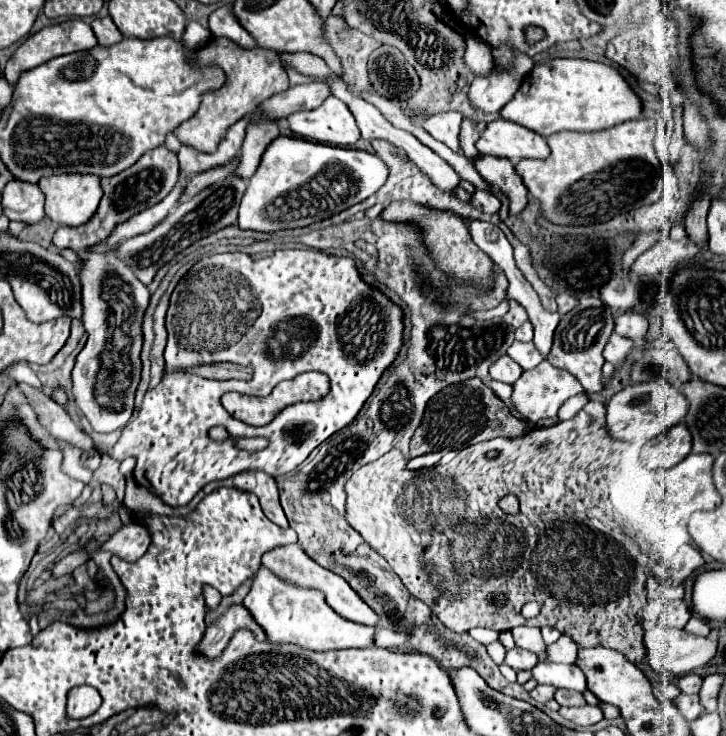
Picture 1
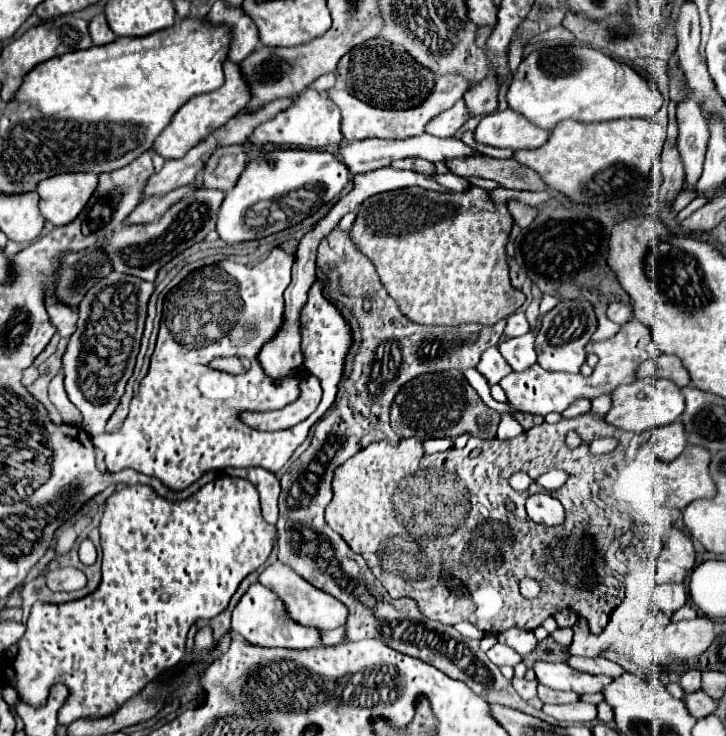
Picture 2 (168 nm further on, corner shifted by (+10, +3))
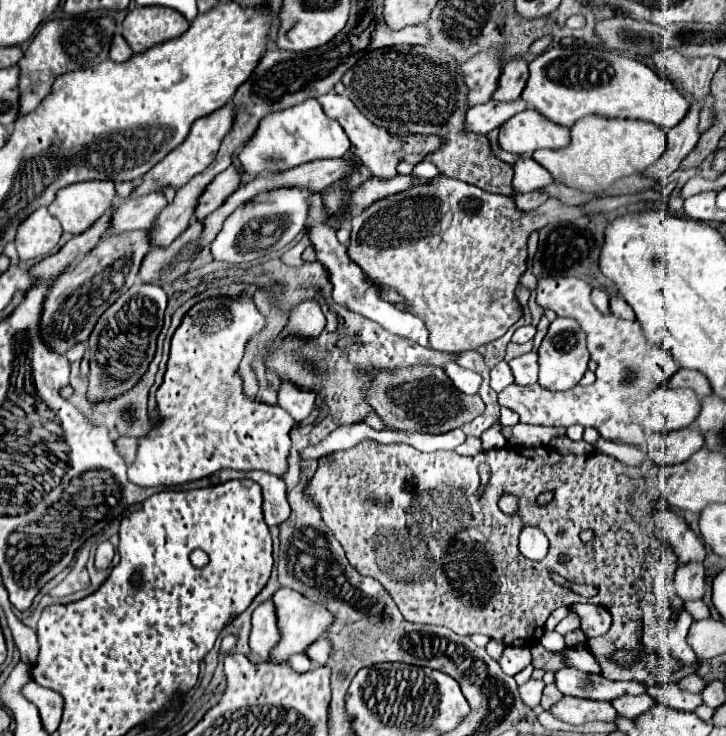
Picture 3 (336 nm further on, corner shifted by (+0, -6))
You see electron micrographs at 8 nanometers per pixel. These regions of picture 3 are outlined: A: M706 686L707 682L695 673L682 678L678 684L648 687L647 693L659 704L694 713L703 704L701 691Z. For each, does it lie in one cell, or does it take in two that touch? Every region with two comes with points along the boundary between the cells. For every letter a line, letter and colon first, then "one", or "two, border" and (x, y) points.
A: two, border (677, 684), (681, 689), (700, 693)

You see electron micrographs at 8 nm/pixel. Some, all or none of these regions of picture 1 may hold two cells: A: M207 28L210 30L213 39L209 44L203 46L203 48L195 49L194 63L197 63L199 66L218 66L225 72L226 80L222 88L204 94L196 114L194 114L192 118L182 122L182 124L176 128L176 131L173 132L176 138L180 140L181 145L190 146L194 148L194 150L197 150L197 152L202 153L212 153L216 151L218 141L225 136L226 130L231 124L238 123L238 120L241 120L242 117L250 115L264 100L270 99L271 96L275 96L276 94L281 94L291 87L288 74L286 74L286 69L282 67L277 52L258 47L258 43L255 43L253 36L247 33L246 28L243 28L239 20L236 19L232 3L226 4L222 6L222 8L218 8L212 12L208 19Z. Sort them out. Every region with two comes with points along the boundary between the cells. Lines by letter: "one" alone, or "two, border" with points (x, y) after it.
A: two, border (213, 38), (215, 36), (228, 37), (242, 47), (257, 47)

